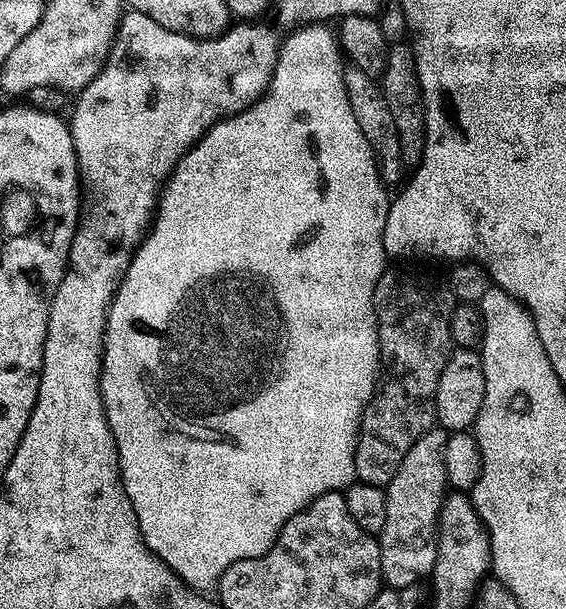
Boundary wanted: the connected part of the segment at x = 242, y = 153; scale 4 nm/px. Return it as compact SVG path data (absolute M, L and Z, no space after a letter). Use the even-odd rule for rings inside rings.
M311 21L293 32L288 39L282 40L275 72L271 83L267 87L266 95L260 97L249 109L241 113L231 115L228 119L221 119L215 123L203 138L195 142L191 150L184 153L181 161L175 166L170 179L167 180L159 197L157 210L153 216L153 222L148 230L147 238L139 244L135 256L131 259L129 269L117 289L114 299L111 301L111 309L107 312L107 334L103 336L103 371L99 374L99 388L103 398L103 407L107 410L109 429L115 438L117 453L119 454L119 475L123 478L123 488L133 505L133 513L137 515L137 525L143 534L143 540L149 545L149 549L169 569L179 574L179 578L189 587L195 588L200 593L207 593L218 588L219 579L237 561L245 561L253 557L261 557L277 541L285 521L293 517L301 509L308 507L313 500L330 491L343 491L356 482L355 477L355 446L359 436L359 422L363 416L363 410L373 397L377 376L379 374L379 325L375 321L375 286L388 266L389 256L383 248L383 230L387 220L389 206L388 188L379 172L379 164L375 152L370 148L365 134L357 125L353 117L353 110L349 107L349 98L346 92L343 72L345 70L345 55L341 50L336 32L331 31L330 26L319 21Z

